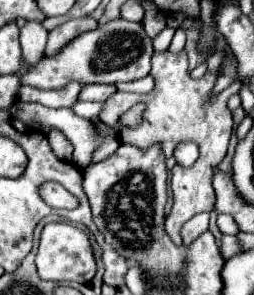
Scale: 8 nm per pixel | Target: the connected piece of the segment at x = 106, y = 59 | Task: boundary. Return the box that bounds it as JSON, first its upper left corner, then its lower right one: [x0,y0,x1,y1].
[21,19,153,89]

